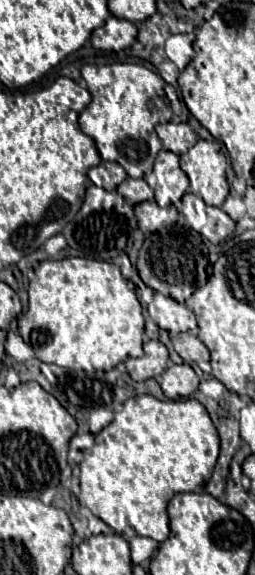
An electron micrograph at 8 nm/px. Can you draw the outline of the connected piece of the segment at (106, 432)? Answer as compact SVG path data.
M150 394L128 398L124 408L116 412L114 420L94 436L94 446L84 450L84 460L80 462L78 502L127 540L135 536L148 536L156 542L164 542L170 534L166 520L168 500L174 494L194 492L198 486L206 484L212 476L218 450L220 436L206 408L198 400L158 400Z

